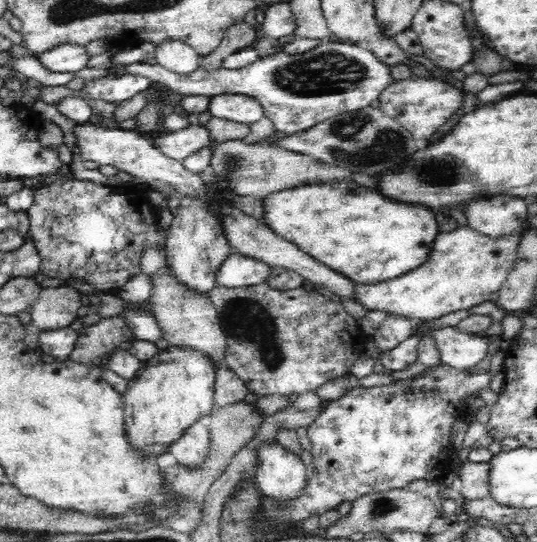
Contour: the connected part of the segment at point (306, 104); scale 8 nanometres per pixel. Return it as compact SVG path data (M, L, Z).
M329 40L304 53L279 52L261 57L248 67L230 71L197 68L191 74L177 74L160 64L135 63L122 66L125 72L145 76L160 87L185 95L217 96L243 94L252 96L263 107L264 116L273 122L274 132L295 134L342 112L361 110L377 100L387 84L393 82L390 65L370 51L368 46Z

